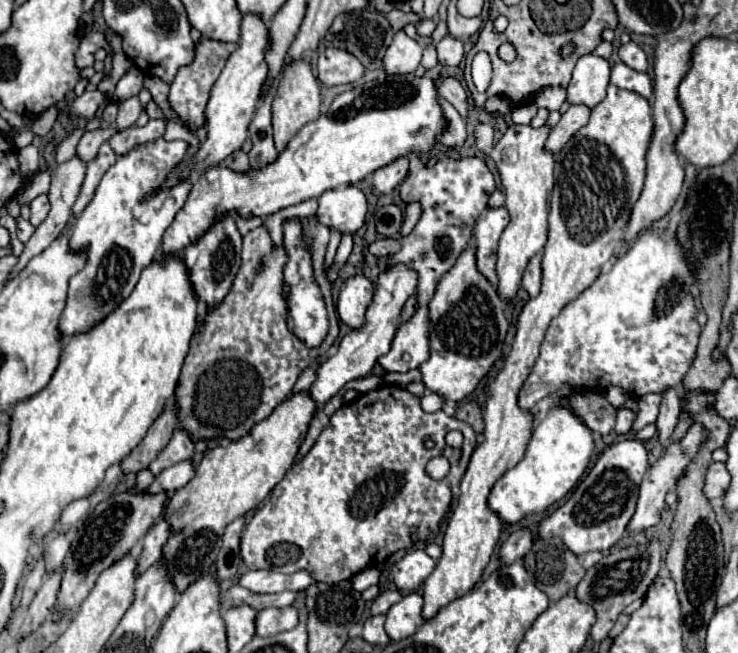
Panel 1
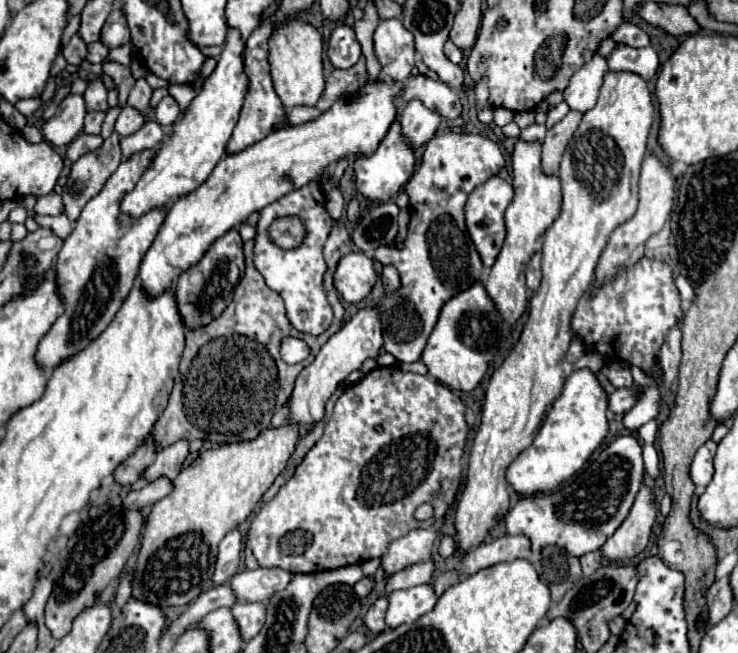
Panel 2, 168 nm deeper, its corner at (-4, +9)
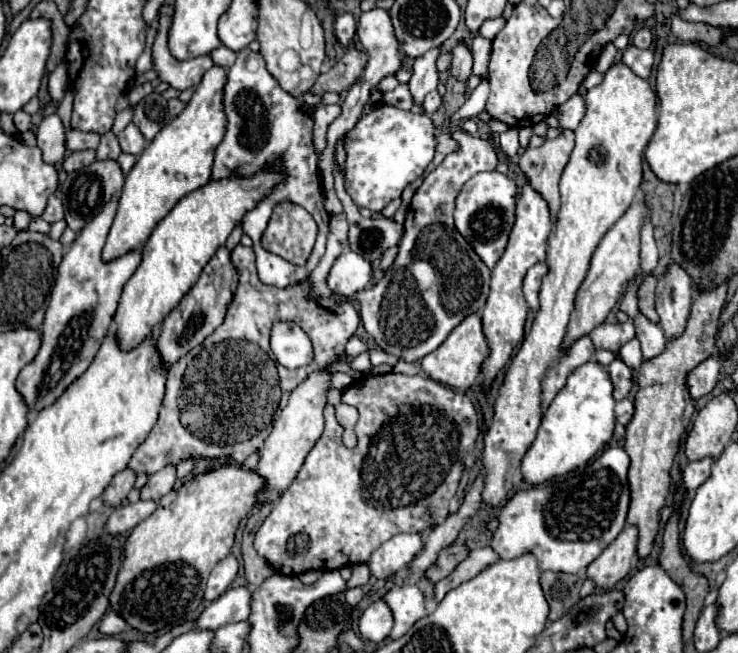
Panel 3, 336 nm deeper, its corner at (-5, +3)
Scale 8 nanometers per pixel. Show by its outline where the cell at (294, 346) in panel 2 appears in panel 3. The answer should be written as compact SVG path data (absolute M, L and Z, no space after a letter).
M277 321L271 327L271 351L283 367L297 369L313 359L307 333L293 321Z

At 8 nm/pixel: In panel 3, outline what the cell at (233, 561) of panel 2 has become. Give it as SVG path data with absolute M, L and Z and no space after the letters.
M227 555L227 559L219 561L217 567L209 575L209 581L207 581L207 587L205 587L205 599L213 601L219 595L223 595L229 589L229 585L233 583L237 571L239 571L239 563L233 555Z

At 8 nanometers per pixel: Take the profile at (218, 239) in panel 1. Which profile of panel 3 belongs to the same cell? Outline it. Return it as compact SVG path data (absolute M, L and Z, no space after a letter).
M219 247L217 253L211 257L211 261L203 267L203 273L199 277L199 281L193 285L193 289L183 297L183 301L177 305L177 309L173 309L167 319L161 325L161 331L155 339L155 347L161 355L161 361L169 367L173 363L177 363L183 355L187 355L193 347L197 347L199 343L203 343L203 339L207 335L211 335L211 331L215 331L227 313L227 307L235 295L235 287L239 283L239 275L231 263L229 251L225 247Z

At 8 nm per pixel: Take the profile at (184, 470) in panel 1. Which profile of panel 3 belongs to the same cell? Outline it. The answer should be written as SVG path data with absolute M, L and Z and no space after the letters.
M137 501L137 503L123 503L121 507L117 507L107 523L105 523L105 531L109 535L127 535L137 523L141 523L143 519L147 519L153 511L155 511L157 503L155 501Z

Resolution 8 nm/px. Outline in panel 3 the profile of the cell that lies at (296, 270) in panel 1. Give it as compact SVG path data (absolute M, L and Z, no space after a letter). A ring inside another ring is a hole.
M247 47L237 53L235 65L227 71L227 83L223 87L223 111L227 117L227 129L223 141L215 149L211 179L219 181L233 175L251 179L253 175L269 169L271 165L279 165L283 173L283 181L277 183L267 197L263 197L251 211L243 215L241 229L253 239L259 279L273 287L295 285L305 277L309 277L309 273L319 265L319 259L325 253L325 241L329 233L329 213L323 207L323 197L317 177L317 153L313 147L313 133L311 133L313 121L309 109L297 97L283 91L277 79L265 69L263 57ZM281 201L293 201L305 207L319 225L315 247L305 265L293 265L261 247L261 235L269 223L271 211Z

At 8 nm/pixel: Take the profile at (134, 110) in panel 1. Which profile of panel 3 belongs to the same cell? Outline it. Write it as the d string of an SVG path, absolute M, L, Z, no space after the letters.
M131 123L119 133L119 145L121 145L123 153L139 155L145 149L145 139L143 139L143 135L139 135L139 129Z

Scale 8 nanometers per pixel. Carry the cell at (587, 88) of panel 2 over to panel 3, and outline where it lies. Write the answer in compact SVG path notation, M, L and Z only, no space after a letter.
M575 93L567 103L563 103L557 109L557 119L559 119L559 129L575 131L579 121L583 119L583 97Z

